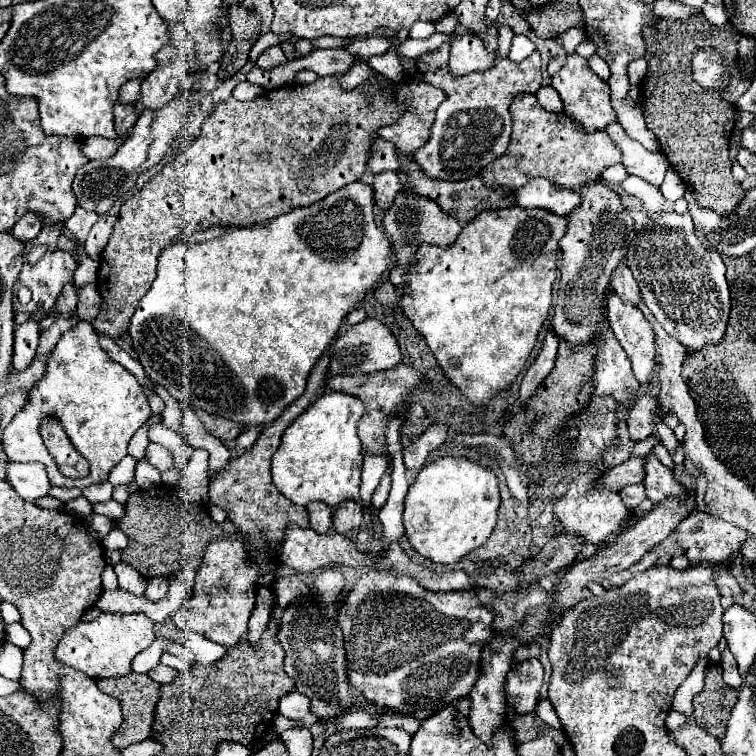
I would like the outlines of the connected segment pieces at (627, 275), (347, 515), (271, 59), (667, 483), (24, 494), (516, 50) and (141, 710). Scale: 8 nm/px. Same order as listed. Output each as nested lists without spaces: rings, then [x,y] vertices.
[[[621,263],[617,267],[617,271],[613,273],[611,277],[611,289],[625,301],[625,303],[631,303],[633,307],[639,307],[641,303],[641,289],[631,273],[629,267],[625,267],[625,263]]]
[[[353,499],[339,503],[339,507],[335,507],[335,511],[333,511],[335,531],[349,533],[351,529],[357,529],[361,525],[361,521],[363,521],[363,507]]]
[[[275,45],[275,47],[265,49],[265,51],[257,57],[257,67],[261,67],[261,69],[271,69],[271,67],[281,65],[281,63],[285,63],[285,61],[287,61],[285,53],[281,51],[279,45]]]
[[[647,453],[647,463],[645,463],[645,489],[647,489],[647,497],[655,503],[661,505],[665,499],[679,499],[681,503],[685,499],[689,499],[689,489],[685,485],[681,485],[673,471],[669,467],[663,467],[659,463],[659,459],[653,453]]]
[[[7,461],[7,481],[19,493],[23,501],[35,503],[41,497],[49,495],[51,483],[47,471],[41,463],[15,463]]]
[[[517,35],[517,37],[513,39],[513,45],[511,45],[511,53],[509,53],[509,57],[511,57],[513,61],[521,61],[523,57],[529,57],[533,51],[535,51],[533,41],[531,41],[529,37]]]
[[[131,671],[127,677],[109,677],[109,679],[97,679],[97,687],[111,695],[111,697],[117,697],[121,701],[121,707],[123,707],[123,723],[121,727],[113,733],[111,737],[111,743],[121,751],[137,741],[145,741],[149,739],[151,735],[151,725],[155,721],[155,705],[159,701],[159,683],[155,683],[149,675],[145,673],[135,673]]]

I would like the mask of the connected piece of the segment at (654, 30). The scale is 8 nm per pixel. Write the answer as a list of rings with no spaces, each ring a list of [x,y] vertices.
[[[657,19],[657,27],[643,27],[647,45],[647,75],[639,83],[639,97],[647,127],[657,135],[661,153],[681,179],[699,193],[699,205],[719,215],[731,213],[743,199],[745,191],[731,177],[733,161],[729,159],[729,139],[735,127],[735,105],[721,99],[719,91],[703,91],[691,77],[691,59],[703,47],[723,53],[727,65],[735,61],[735,43],[741,35],[727,23],[723,29],[709,25],[705,19],[687,19],[687,23],[671,23]]]

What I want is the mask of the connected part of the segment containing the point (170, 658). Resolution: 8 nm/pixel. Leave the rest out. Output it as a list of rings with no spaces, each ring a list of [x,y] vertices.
[[[163,653],[161,663],[163,663],[163,665],[169,665],[169,667],[175,667],[175,669],[179,669],[179,671],[189,671],[189,669],[193,667],[191,663],[185,663],[185,661],[181,661],[177,655],[171,655],[171,653]]]

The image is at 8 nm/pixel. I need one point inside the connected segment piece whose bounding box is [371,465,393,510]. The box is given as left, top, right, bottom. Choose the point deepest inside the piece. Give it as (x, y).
(380, 495)

